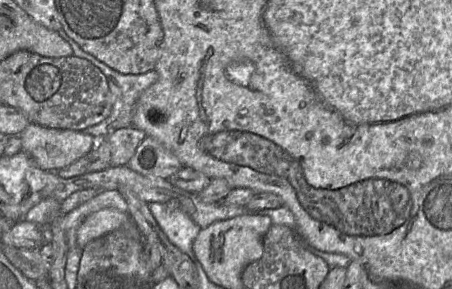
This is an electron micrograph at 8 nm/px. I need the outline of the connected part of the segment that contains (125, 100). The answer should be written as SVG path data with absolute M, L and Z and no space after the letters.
M95 60L95 66L107 79L113 108L104 121L83 131L101 140L118 129L132 126L137 100L145 89L157 81L158 73L152 70L143 74L122 74L99 60Z

